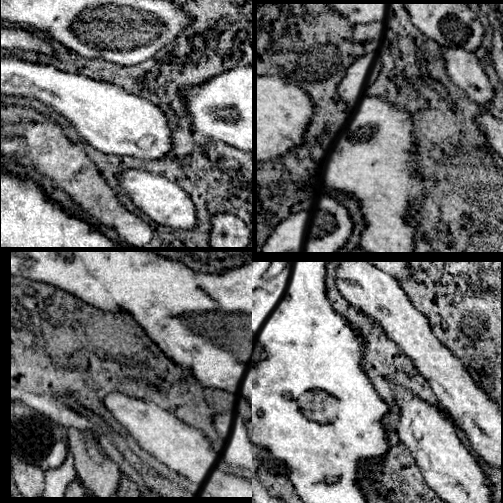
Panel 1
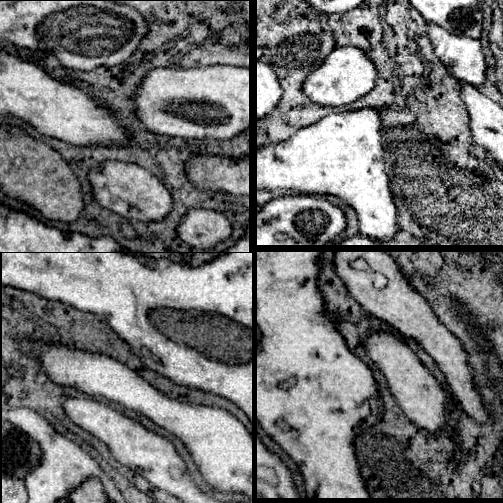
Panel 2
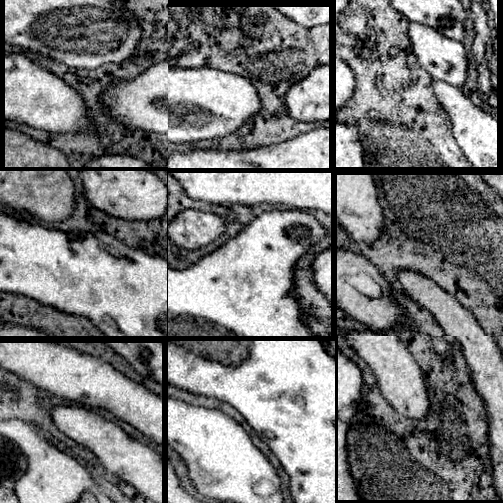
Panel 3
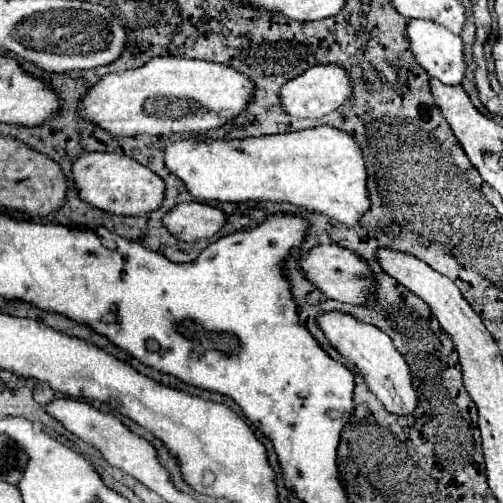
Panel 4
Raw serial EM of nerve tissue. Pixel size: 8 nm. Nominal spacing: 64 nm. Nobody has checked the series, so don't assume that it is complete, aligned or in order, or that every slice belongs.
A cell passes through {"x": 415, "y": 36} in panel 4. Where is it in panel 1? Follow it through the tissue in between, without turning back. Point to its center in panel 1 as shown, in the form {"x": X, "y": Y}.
{"x": 464, "y": 69}

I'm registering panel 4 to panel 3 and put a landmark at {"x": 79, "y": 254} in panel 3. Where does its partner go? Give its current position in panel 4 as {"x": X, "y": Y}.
{"x": 80, "y": 251}

